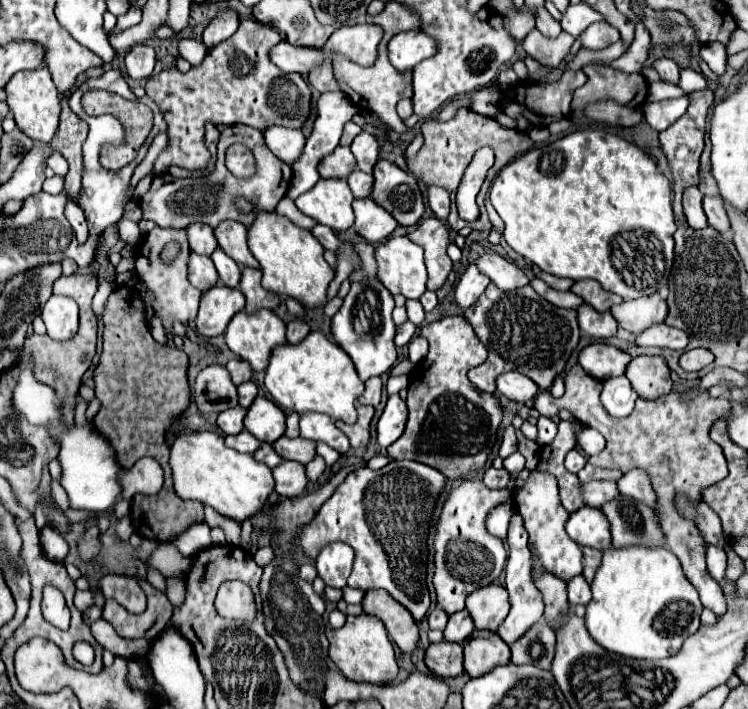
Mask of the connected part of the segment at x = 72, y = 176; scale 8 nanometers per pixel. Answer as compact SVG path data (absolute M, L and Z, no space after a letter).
M67 95L61 97L59 131L53 137L55 149L67 159L69 173L65 175L65 191L73 201L79 201L83 179L83 141L87 139L87 123L79 119L67 105Z

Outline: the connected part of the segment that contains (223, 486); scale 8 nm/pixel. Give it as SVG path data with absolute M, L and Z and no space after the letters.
M213 431L181 433L173 441L173 481L175 491L185 501L201 501L213 507L217 513L245 521L261 511L269 493L273 491L271 469L265 463L253 459L253 455L237 453L229 449L223 435Z

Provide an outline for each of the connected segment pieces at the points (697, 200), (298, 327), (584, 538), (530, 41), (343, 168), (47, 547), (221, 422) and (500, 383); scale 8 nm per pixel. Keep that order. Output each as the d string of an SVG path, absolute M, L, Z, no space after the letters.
M689 187L683 193L683 211L685 211L687 223L691 229L705 229L707 227L707 217L703 213L701 199L703 199L703 193L699 187Z
M293 319L287 325L287 341L289 343L299 343L309 331L311 331L311 327L309 327L309 323L305 319Z
M583 505L575 513L571 513L565 529L569 537L577 541L579 545L593 547L599 551L605 551L607 547L611 547L611 533L609 533L607 517L603 517L601 511L595 507Z
M533 29L533 31L529 31L529 35L523 41L523 49L535 61L555 67L567 57L573 41L575 41L575 37L565 31L559 37L551 39L551 37L543 37L538 29Z
M337 147L333 153L329 153L319 163L319 175L321 177L339 177L345 179L355 169L355 155L349 147Z
M46 525L45 529L41 531L41 543L43 543L43 551L47 551L49 559L63 561L68 554L69 546L65 537L53 527Z
M237 405L223 411L217 419L217 425L225 435L237 435L239 431L243 431L243 417L245 417L245 409Z
M519 371L501 373L497 377L497 391L511 401L529 401L537 393L537 385Z

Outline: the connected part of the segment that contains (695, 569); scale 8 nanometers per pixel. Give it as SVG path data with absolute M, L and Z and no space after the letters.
M575 365L565 375L565 395L561 399L553 399L549 391L541 391L535 399L535 409L545 417L555 417L559 409L567 409L577 421L581 421L581 425L597 429L605 437L607 447L599 455L589 457L591 465L619 471L639 467L651 475L653 491L659 501L655 513L665 535L665 547L681 561L683 571L691 585L697 589L703 607L721 617L723 611L727 611L727 601L721 585L707 571L707 543L695 521L681 517L675 507L675 499L683 495L689 503L697 505L701 501L703 489L727 477L727 461L721 447L709 439L709 429L721 417L721 409L729 411L729 401L713 399L707 395L707 391L701 391L701 395L693 401L681 401L679 393L669 393L659 399L637 399L633 413L625 419L617 419L605 411L599 401L599 393L601 381L593 379L579 365Z

